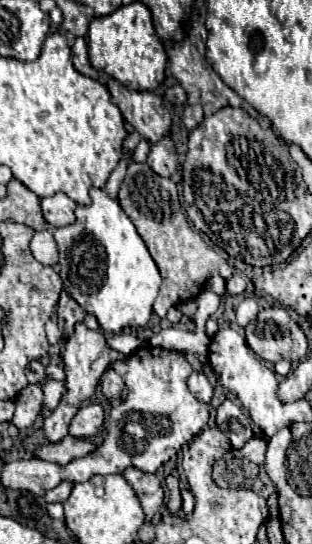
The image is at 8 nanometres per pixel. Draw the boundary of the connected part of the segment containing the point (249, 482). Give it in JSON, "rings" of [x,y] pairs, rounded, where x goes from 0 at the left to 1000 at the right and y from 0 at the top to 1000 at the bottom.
{"rings":[[[814,803],[776,825],[744,825],[718,833],[679,858],[679,881],[718,899],[808,899],[840,914],[885,903],[846,862],[853,807]]]}

